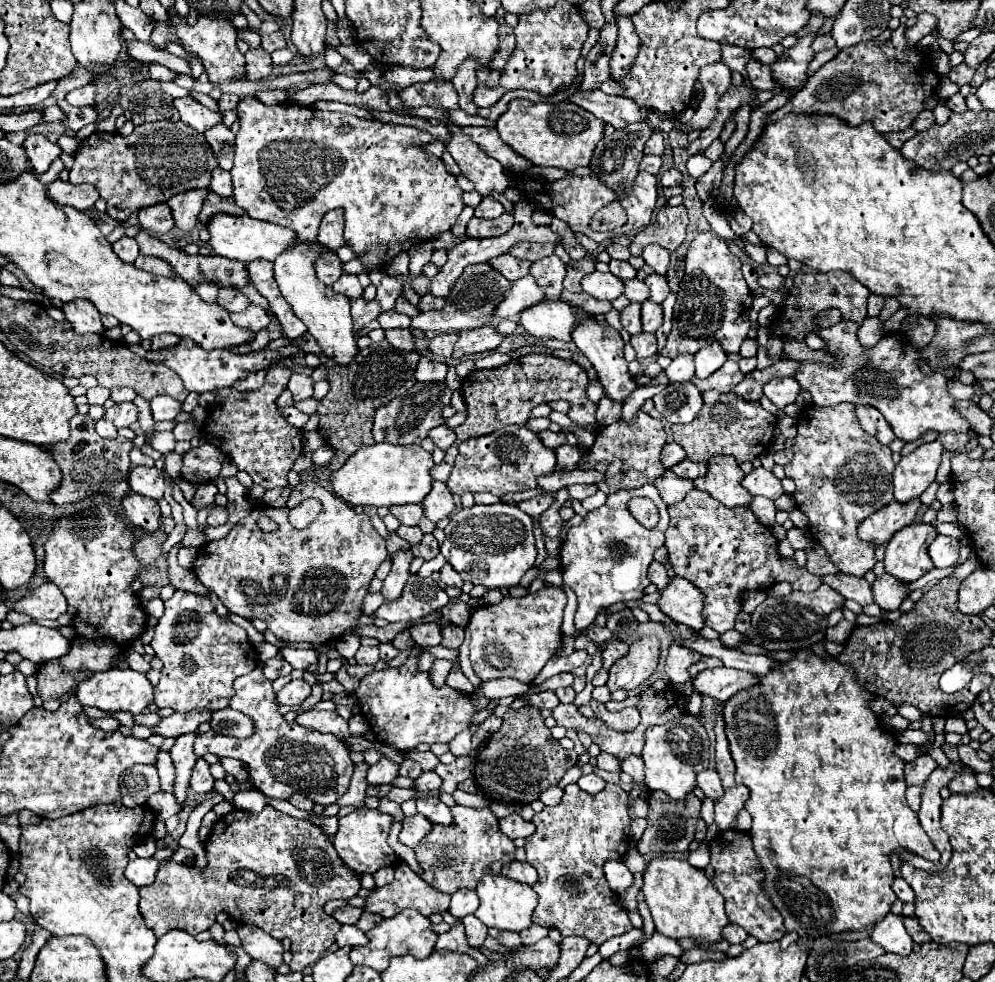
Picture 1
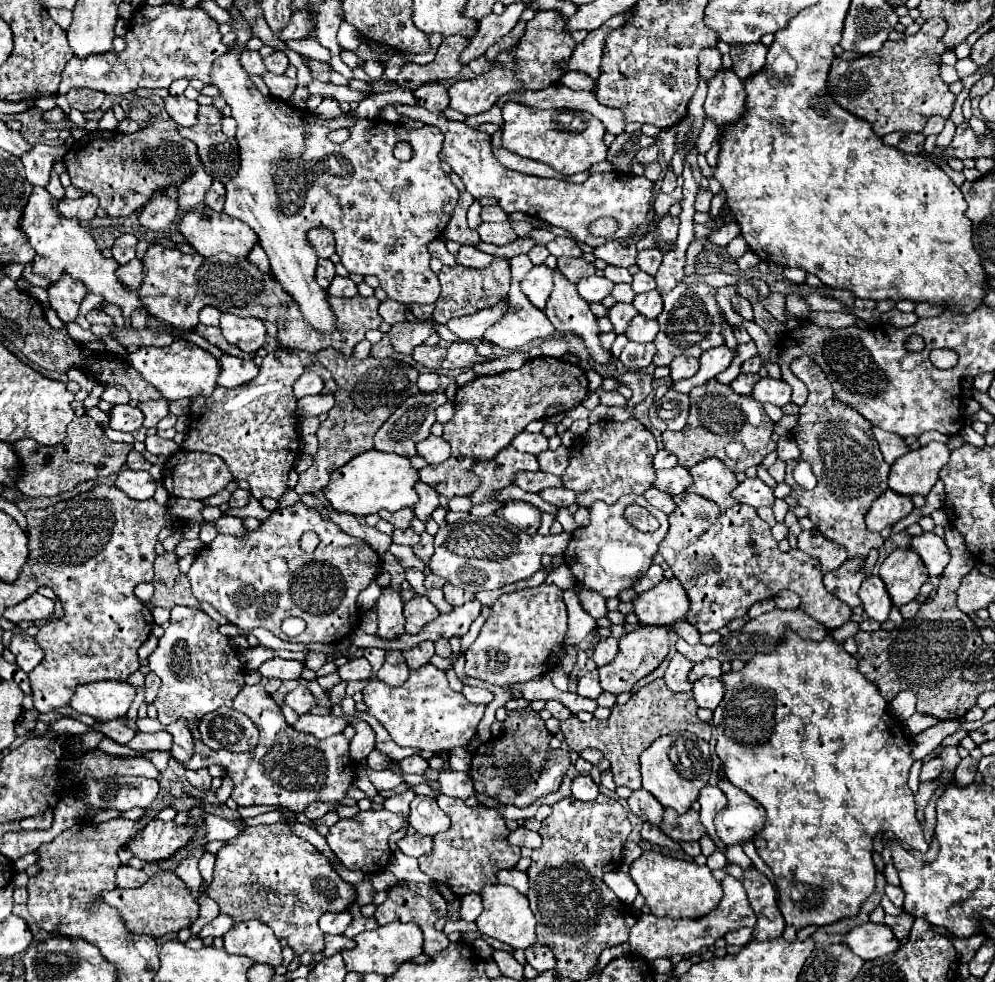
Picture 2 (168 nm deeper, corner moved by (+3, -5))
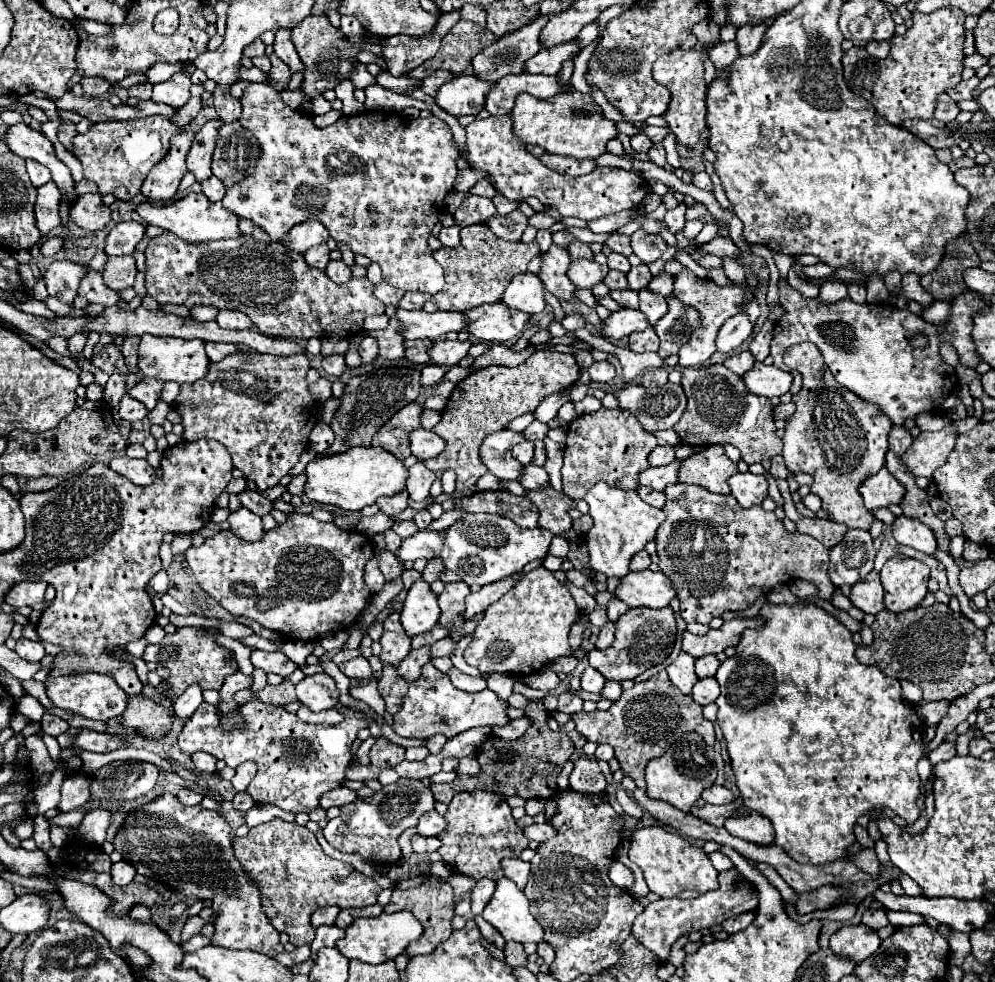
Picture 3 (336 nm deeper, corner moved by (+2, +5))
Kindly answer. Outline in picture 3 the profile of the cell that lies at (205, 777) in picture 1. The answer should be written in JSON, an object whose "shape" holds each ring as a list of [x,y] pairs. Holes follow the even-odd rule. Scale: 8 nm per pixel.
{"shape":[[[195,752],[191,758],[193,758],[193,764],[195,764],[195,768],[199,772],[205,772],[205,774],[213,774],[215,772],[215,762],[217,762],[215,756],[211,756],[207,752]]]}

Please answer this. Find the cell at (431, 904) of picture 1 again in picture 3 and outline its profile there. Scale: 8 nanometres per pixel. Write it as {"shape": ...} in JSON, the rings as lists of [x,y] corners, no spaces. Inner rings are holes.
{"shape":[[[407,878],[395,884],[391,902],[385,906],[385,910],[409,910],[413,916],[423,924],[423,934],[417,942],[411,942],[411,946],[405,948],[403,954],[417,956],[417,954],[431,954],[445,938],[451,936],[451,918],[453,918],[453,888],[449,884],[431,882],[425,878]]]}

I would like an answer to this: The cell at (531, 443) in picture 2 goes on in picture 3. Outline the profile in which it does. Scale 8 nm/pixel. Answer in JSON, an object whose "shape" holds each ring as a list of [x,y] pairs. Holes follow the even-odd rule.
{"shape":[[[511,430],[489,434],[481,444],[483,466],[497,478],[505,478],[505,480],[517,478],[517,474],[521,474],[521,464],[511,458],[511,448],[523,440],[525,440],[523,434]]]}

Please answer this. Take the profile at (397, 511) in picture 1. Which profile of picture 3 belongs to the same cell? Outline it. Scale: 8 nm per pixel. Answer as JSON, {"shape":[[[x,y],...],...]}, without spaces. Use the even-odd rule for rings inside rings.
{"shape":[[[401,490],[399,494],[393,494],[389,498],[379,498],[377,500],[377,506],[383,514],[387,516],[397,516],[399,512],[403,512],[409,504],[409,498],[407,498],[407,490]]]}

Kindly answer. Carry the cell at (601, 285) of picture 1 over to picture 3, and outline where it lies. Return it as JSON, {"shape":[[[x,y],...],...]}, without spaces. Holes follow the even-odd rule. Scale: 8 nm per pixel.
{"shape":[[[579,258],[579,260],[571,260],[567,276],[575,286],[591,288],[597,282],[601,282],[607,276],[607,272],[609,272],[609,266],[601,266],[595,260]]]}

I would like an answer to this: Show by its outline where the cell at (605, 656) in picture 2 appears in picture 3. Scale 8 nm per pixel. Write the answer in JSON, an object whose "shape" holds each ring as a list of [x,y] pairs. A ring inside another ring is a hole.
{"shape":[[[605,622],[605,624],[601,626],[601,632],[599,632],[599,636],[597,636],[595,646],[601,648],[601,650],[605,650],[605,648],[609,648],[609,646],[613,644],[613,640],[615,640],[615,624],[613,624],[613,622]]]}

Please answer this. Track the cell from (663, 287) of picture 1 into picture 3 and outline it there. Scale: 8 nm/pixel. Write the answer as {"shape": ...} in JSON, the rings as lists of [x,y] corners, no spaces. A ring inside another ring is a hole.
{"shape":[[[639,290],[639,302],[641,302],[639,310],[645,314],[649,326],[655,326],[657,320],[663,318],[667,314],[667,310],[669,310],[665,296],[653,294],[649,290]]]}

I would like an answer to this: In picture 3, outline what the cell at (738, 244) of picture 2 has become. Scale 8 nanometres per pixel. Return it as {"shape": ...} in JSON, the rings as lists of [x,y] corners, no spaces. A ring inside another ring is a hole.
{"shape":[[[713,238],[711,242],[701,246],[701,252],[703,254],[713,254],[713,256],[719,256],[719,258],[723,258],[723,256],[731,256],[733,258],[741,250],[733,244],[731,238]]]}

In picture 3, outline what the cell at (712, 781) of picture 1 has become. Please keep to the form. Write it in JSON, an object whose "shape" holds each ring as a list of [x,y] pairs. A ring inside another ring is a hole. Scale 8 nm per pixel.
{"shape":[[[711,786],[711,790],[705,790],[703,800],[707,804],[729,804],[729,802],[735,800],[735,796],[725,786]]]}

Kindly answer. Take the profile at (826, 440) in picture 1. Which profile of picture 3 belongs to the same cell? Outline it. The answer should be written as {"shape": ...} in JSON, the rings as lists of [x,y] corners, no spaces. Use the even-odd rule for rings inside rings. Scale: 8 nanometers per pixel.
{"shape":[[[811,342],[791,346],[783,360],[803,376],[803,388],[793,394],[791,400],[795,414],[785,420],[783,458],[787,470],[791,474],[807,472],[815,478],[811,492],[823,500],[823,510],[831,514],[833,522],[847,524],[847,528],[869,530],[875,518],[863,506],[857,488],[885,464],[887,436],[893,422],[881,408],[841,386]]]}

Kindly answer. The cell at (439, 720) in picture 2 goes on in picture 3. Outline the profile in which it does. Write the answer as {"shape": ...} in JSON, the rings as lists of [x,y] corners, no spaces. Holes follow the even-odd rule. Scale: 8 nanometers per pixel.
{"shape":[[[431,662],[423,666],[421,678],[417,682],[411,682],[409,692],[405,696],[405,704],[401,710],[393,716],[395,724],[393,730],[403,738],[431,738],[435,734],[443,734],[447,738],[453,738],[469,728],[481,728],[481,726],[507,726],[511,718],[507,716],[507,702],[503,702],[495,692],[481,690],[475,694],[457,690],[449,678],[439,672]]]}

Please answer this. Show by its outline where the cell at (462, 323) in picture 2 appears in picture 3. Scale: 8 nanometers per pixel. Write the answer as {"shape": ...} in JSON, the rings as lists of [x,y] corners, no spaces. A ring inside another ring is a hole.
{"shape":[[[397,308],[395,318],[401,322],[401,336],[407,340],[427,338],[439,340],[447,332],[461,332],[461,312],[425,312],[425,310],[403,310]]]}

